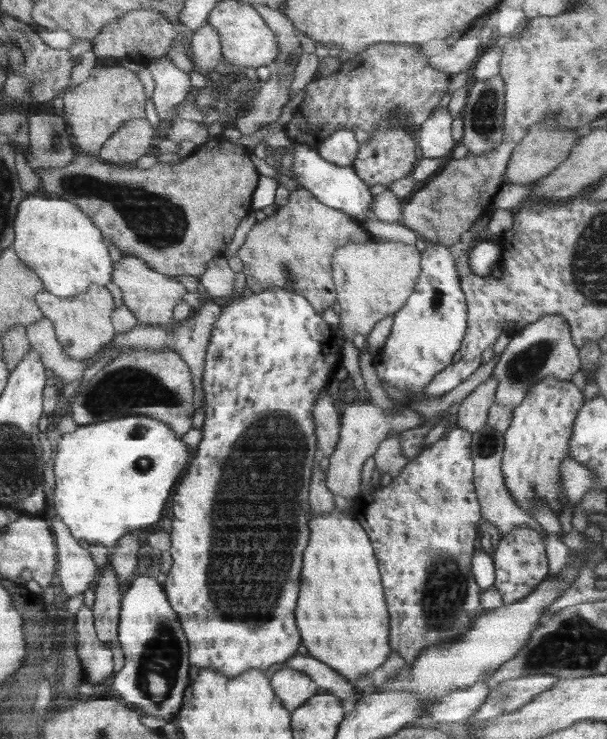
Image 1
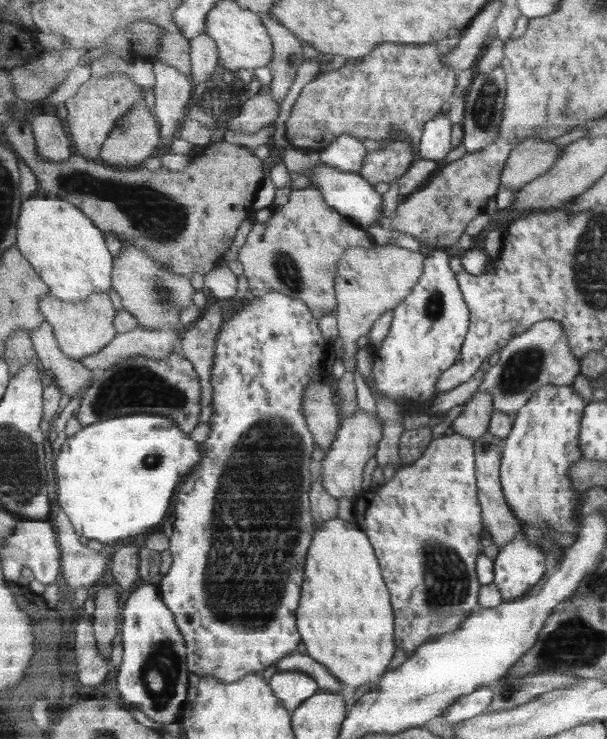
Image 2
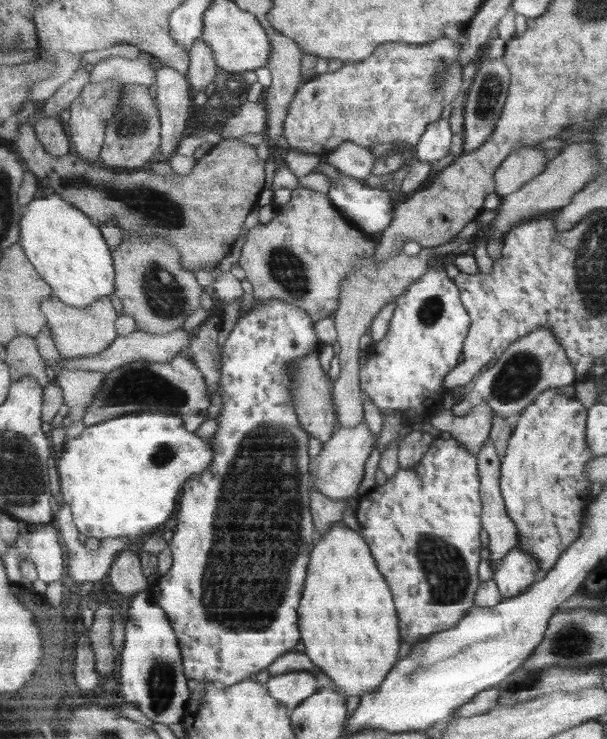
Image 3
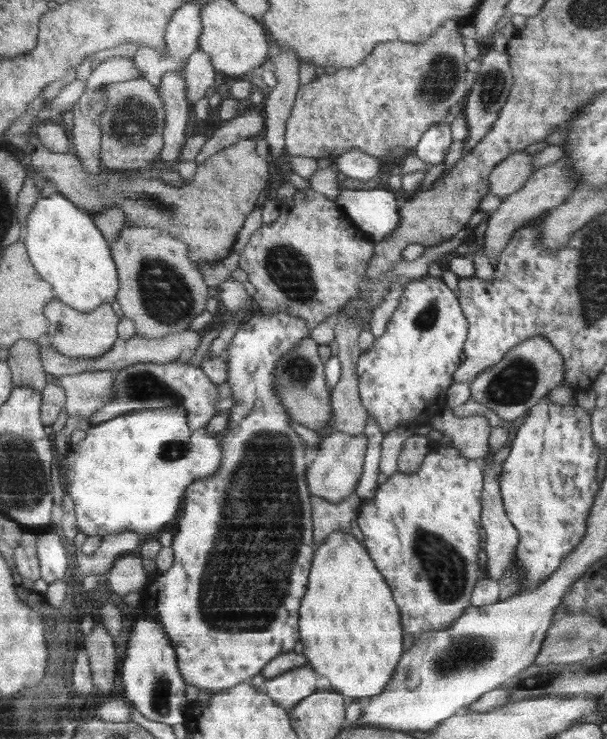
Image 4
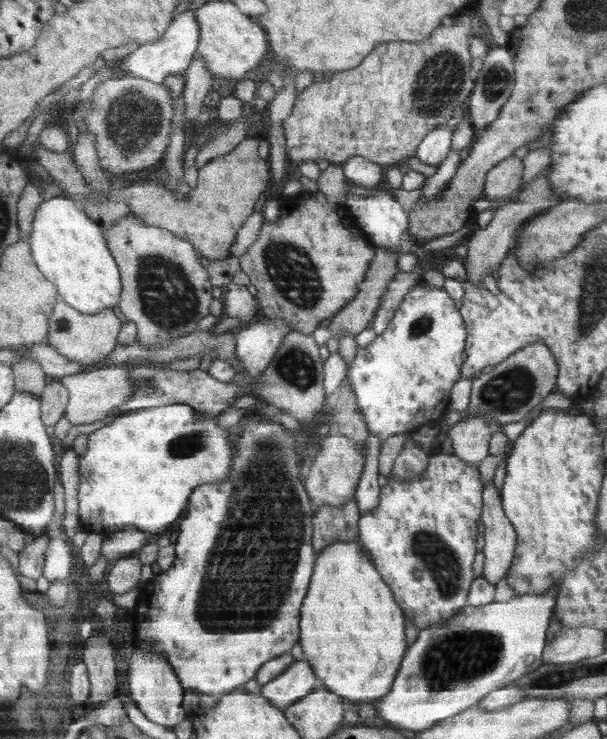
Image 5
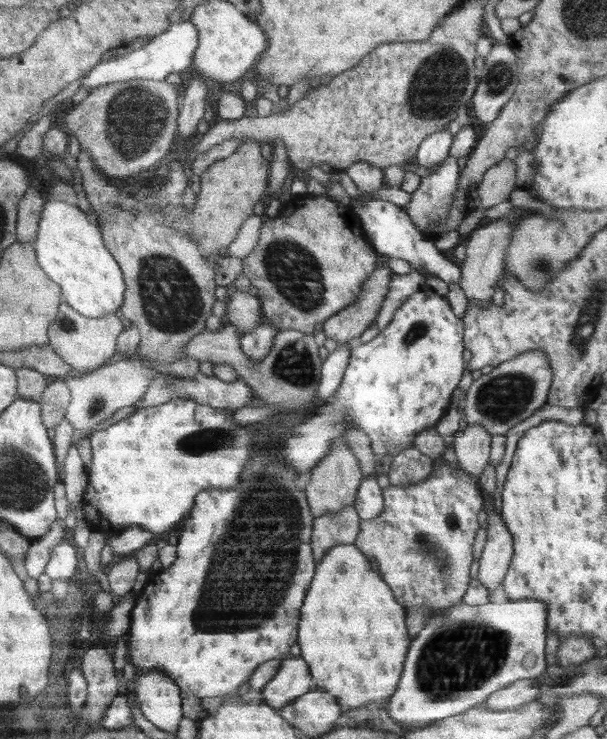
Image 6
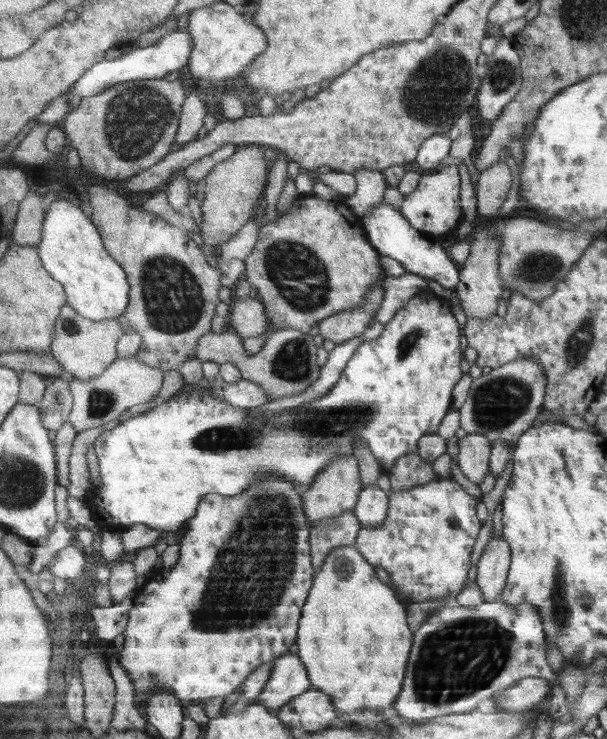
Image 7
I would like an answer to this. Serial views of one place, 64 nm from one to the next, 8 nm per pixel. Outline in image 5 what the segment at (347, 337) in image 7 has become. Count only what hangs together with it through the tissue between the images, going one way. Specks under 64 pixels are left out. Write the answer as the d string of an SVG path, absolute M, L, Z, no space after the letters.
M376 248L376 257L372 260L372 265L366 274L365 280L360 284L360 293L336 317L333 317L327 322L334 338L341 338L345 332L355 335L361 334L364 330L371 328L373 319L380 310L381 299L384 298L384 294L388 289L389 283L393 280L394 275L399 272L399 268L397 267L399 254L401 254L400 250Z

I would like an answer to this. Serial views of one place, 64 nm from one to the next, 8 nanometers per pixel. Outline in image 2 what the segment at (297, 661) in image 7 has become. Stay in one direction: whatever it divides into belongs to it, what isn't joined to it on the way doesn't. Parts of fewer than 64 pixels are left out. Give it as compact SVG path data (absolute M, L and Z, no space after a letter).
M277 671L270 678L269 685L291 712L321 691L315 679L297 671Z

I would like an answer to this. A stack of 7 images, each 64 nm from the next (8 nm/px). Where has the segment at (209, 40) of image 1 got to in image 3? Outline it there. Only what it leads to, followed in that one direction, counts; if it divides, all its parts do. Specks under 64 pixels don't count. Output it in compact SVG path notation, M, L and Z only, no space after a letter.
M203 38L197 39L190 50L191 64L187 79L193 97L201 91L211 91L213 80L217 76L216 57L212 46Z

